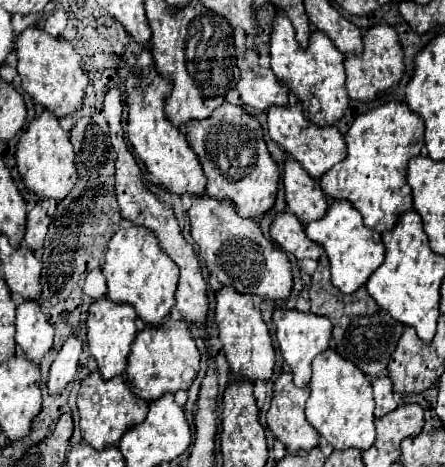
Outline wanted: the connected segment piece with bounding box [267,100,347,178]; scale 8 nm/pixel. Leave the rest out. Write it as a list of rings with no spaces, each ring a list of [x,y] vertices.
[[[301,100],[289,106],[271,106],[267,110],[267,124],[271,138],[285,152],[289,152],[307,170],[311,178],[321,178],[329,168],[333,168],[337,162],[341,162],[347,156],[343,134],[335,126],[317,126],[311,120],[307,120],[303,114]]]

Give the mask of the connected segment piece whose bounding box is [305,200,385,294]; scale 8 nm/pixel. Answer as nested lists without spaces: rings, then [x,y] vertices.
[[[331,200],[325,216],[321,220],[309,222],[305,226],[305,234],[325,248],[331,264],[331,282],[345,294],[351,294],[355,288],[363,286],[385,258],[381,236],[363,224],[363,218],[349,204],[349,200]]]

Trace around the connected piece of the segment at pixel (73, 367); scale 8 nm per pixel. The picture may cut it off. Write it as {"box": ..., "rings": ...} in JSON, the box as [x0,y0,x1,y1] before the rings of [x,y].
{"box":[47,336,81,396],"rings":[[[69,336],[49,370],[47,392],[51,396],[59,394],[69,382],[73,382],[79,368],[79,356],[81,356],[81,340],[77,336]]]}

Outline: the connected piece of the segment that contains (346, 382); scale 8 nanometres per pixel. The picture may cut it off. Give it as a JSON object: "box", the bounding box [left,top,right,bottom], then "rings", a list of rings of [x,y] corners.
{"box":[305,348,375,450],"rings":[[[327,348],[319,356],[315,356],[311,368],[313,368],[313,376],[309,382],[311,396],[305,406],[305,416],[309,424],[319,432],[319,436],[323,436],[337,450],[371,448],[375,442],[373,426],[375,402],[369,378],[355,364],[339,356],[333,348]]]}

